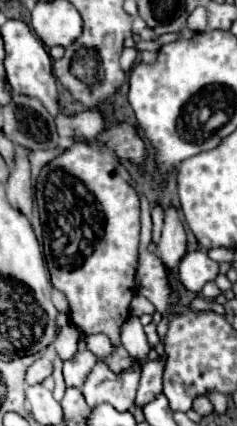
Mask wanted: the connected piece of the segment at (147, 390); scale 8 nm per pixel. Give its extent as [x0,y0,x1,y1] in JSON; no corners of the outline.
[136,358,164,408]

